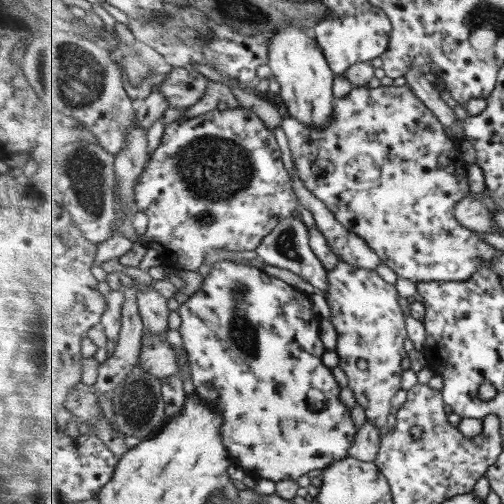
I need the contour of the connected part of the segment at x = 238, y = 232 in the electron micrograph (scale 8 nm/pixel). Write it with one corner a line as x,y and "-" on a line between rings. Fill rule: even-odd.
238,107
237,109
225,109
224,111
213,109
196,118
186,119
184,121
171,122
166,126
165,132
162,134
161,143
150,156
148,166
141,173
141,178
137,179
136,206
148,218
148,225
145,234
139,237
141,247
146,250
153,248
158,251
161,263
171,269
182,270
199,270
205,262
205,258
213,252
213,250
231,250
233,252
243,250
255,250
264,242
264,238
269,236
271,232
277,228
281,220
298,216
297,206
300,202
294,194
292,181
289,178
289,172
281,160
281,148
277,144
275,132
269,130
265,126
265,122
249,108

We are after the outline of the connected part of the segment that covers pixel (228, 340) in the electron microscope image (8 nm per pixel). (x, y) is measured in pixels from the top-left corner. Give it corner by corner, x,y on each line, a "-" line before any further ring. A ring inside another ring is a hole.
225,259
213,263
212,270
204,277
199,290
181,304
177,310
182,318
179,332
188,354
187,366
194,392
199,393
201,399
207,399
209,403
215,403
219,407
219,413
223,413
225,420
223,428
221,428
221,435
224,436
225,446
234,459
234,465
238,465
242,470
257,478
265,478
276,483
282,480
297,480
311,470
323,471
329,464
348,457
349,449
356,439
358,428
355,427
355,422
351,418
351,408
347,408
339,398
341,388
337,384
337,378
335,378
332,368
323,364
323,354
328,349
325,348
325,344
321,340
320,317
313,312
313,302
311,302
308,294
291,287
287,282
283,282
275,276
266,274
261,268

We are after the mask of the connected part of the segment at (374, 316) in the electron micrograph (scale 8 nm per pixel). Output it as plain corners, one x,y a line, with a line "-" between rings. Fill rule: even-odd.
342,261
327,272
329,290
324,293
330,306
330,320
338,335
335,352
339,356
339,367
348,378
348,388
354,393
356,402
364,409
366,419
383,428
393,410
393,396
402,389
401,362
407,358
405,340
408,339
407,316
400,302
396,285
388,284
375,269
353,266

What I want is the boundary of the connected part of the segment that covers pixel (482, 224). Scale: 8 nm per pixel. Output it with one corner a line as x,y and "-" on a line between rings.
471,196
461,200
455,208
455,216
465,227
477,232
497,232
495,219
491,210
483,204
483,200
477,200

